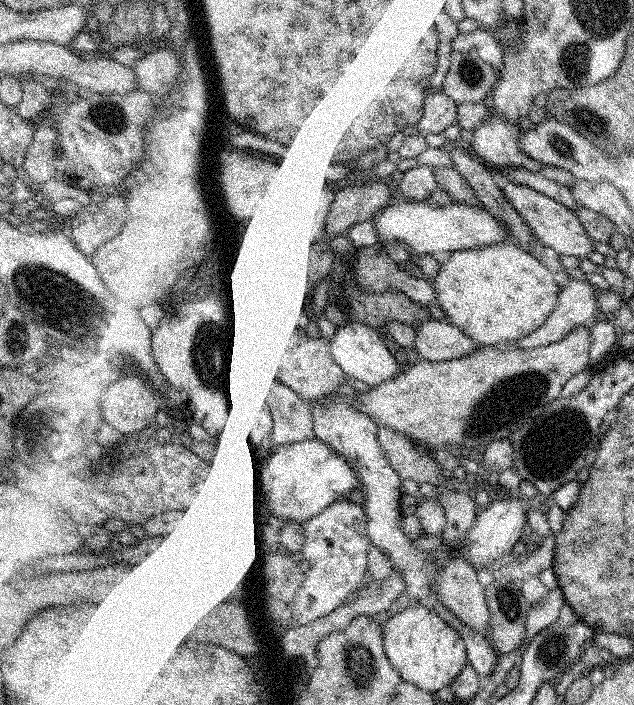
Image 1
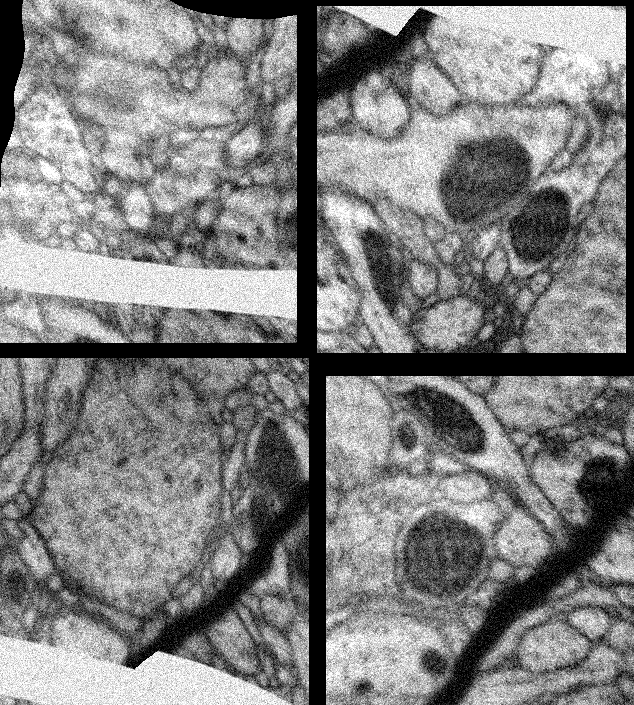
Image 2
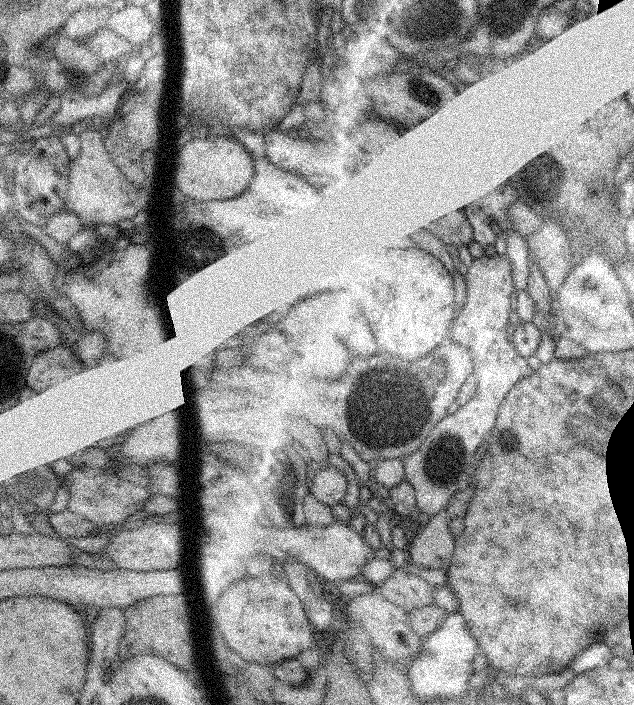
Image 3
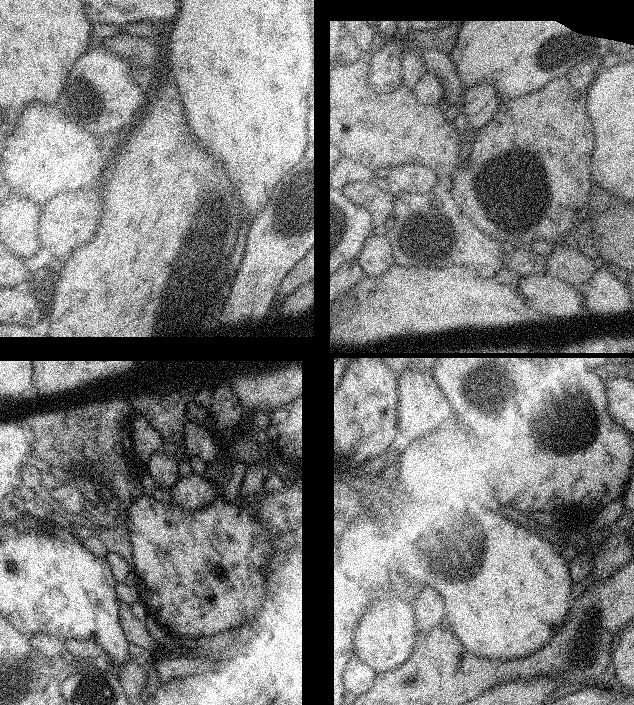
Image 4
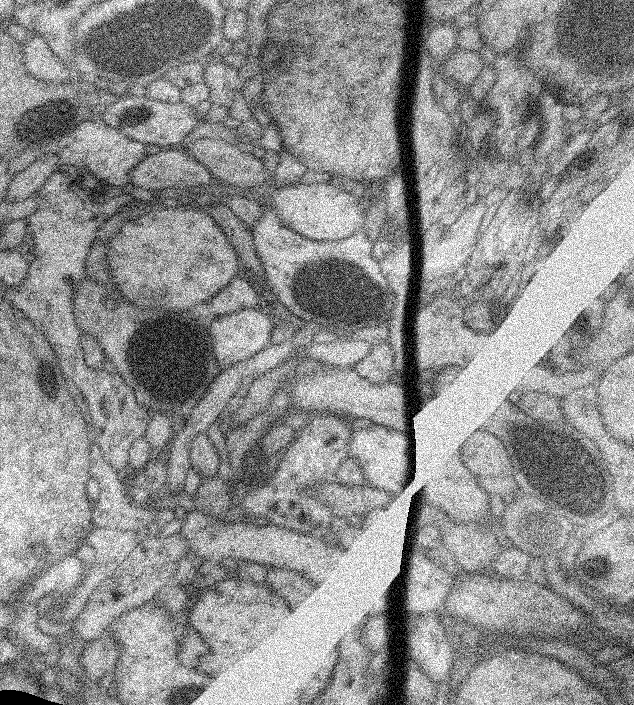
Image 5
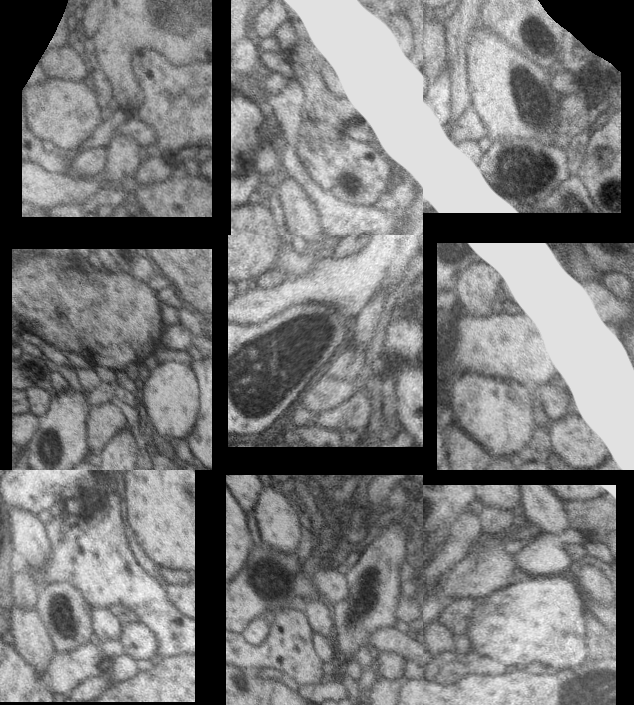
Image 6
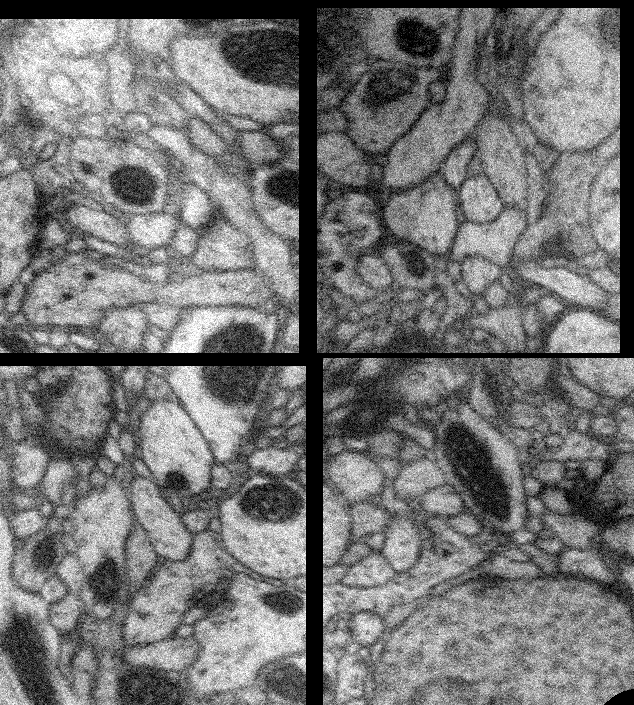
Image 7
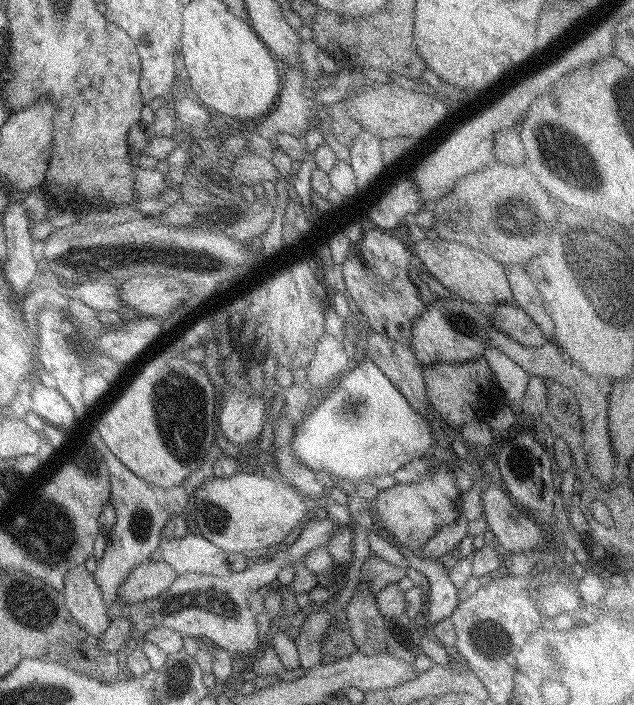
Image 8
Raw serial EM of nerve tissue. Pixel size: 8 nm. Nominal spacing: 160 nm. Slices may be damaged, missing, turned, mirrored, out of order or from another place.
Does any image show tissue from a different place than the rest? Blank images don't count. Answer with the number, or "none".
4

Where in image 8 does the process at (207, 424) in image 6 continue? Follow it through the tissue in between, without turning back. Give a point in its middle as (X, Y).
(369, 425)

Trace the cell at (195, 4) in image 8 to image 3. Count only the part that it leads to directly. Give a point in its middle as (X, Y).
(266, 621)

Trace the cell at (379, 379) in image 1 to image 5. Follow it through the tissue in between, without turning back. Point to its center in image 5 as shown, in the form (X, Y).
(234, 338)

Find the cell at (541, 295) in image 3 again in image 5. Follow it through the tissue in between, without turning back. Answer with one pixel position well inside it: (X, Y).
(25, 182)

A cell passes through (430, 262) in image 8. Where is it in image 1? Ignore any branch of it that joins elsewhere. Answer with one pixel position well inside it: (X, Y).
(130, 406)

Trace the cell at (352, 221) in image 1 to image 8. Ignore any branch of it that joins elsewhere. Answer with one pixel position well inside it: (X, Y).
(146, 580)

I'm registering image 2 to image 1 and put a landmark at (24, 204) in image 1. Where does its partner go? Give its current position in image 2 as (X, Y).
(78, 226)

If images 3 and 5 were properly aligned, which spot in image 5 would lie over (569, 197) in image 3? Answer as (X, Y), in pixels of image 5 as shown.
(13, 132)

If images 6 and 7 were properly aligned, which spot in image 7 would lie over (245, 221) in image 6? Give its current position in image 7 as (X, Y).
(67, 258)

